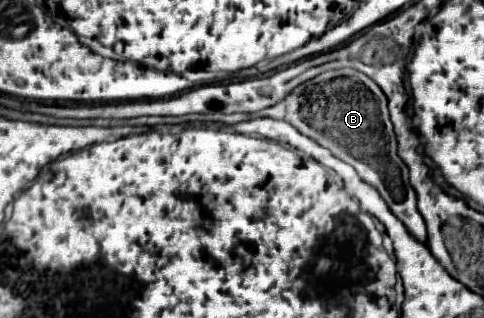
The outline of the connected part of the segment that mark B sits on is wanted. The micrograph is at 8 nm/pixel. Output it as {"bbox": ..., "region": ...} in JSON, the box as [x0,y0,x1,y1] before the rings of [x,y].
{"bbox":[180,68,426,244],"region":[[[352,68],[330,70],[298,86],[292,94],[288,94],[282,102],[278,102],[278,106],[272,106],[270,110],[260,110],[258,114],[232,116],[226,116],[223,112],[189,114],[180,116],[180,122],[183,125],[198,121],[233,125],[244,120],[254,120],[258,116],[286,120],[302,134],[326,146],[334,156],[354,166],[358,176],[378,190],[388,208],[394,212],[398,220],[404,222],[410,234],[426,244],[426,226],[424,218],[416,208],[416,192],[408,182],[408,166],[402,162],[402,158],[398,158],[398,142],[388,114],[388,100],[374,80]]]}

